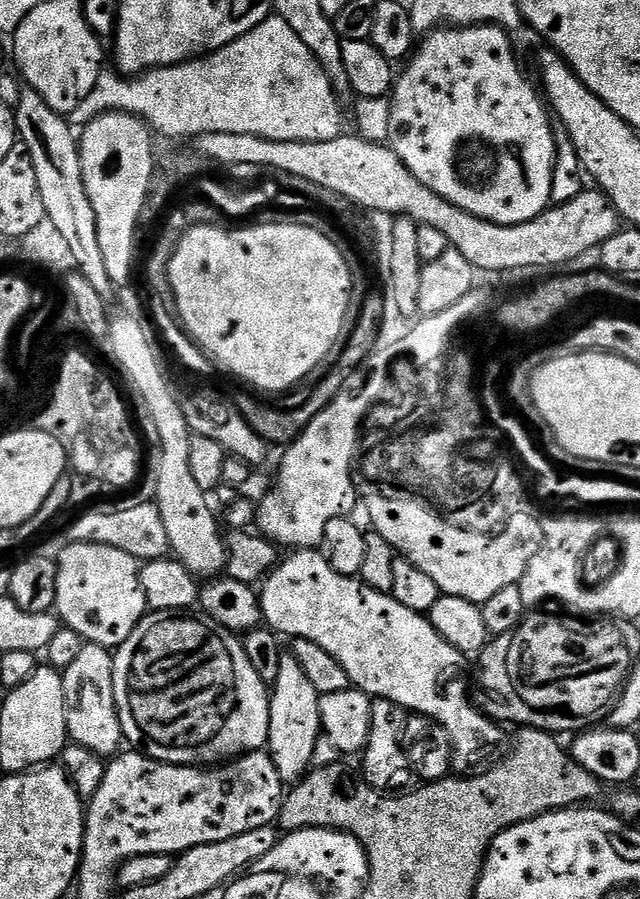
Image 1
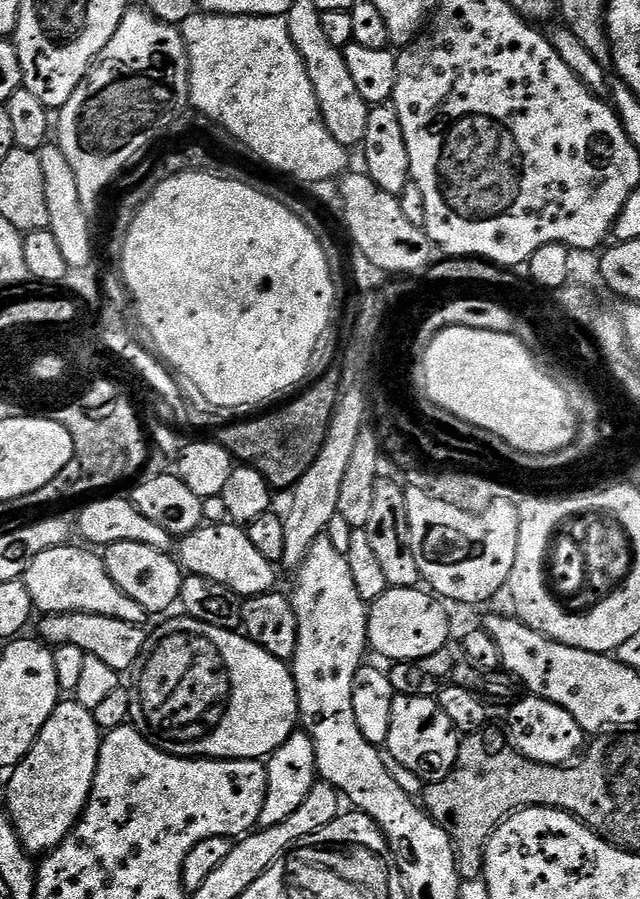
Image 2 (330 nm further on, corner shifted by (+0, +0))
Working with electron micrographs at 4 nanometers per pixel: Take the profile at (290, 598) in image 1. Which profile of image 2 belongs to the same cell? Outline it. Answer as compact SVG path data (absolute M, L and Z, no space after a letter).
M231 522L201 526L189 536L183 537L179 541L178 552L179 548L178 560L185 573L222 582L222 586L230 586L230 590L242 598L263 596L277 587L277 565L262 558L262 554L254 550L254 542L250 542L247 531Z

